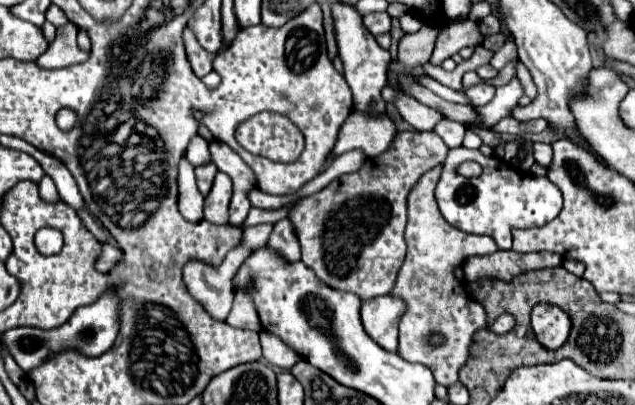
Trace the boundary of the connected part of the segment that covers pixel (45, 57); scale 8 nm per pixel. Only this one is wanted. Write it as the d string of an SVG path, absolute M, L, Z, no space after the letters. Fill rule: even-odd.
M73 23L65 25L65 29L61 29L61 35L55 37L53 45L35 61L35 65L39 65L41 69L57 69L63 65L85 61L87 53L77 47L75 37L77 37L75 25Z

